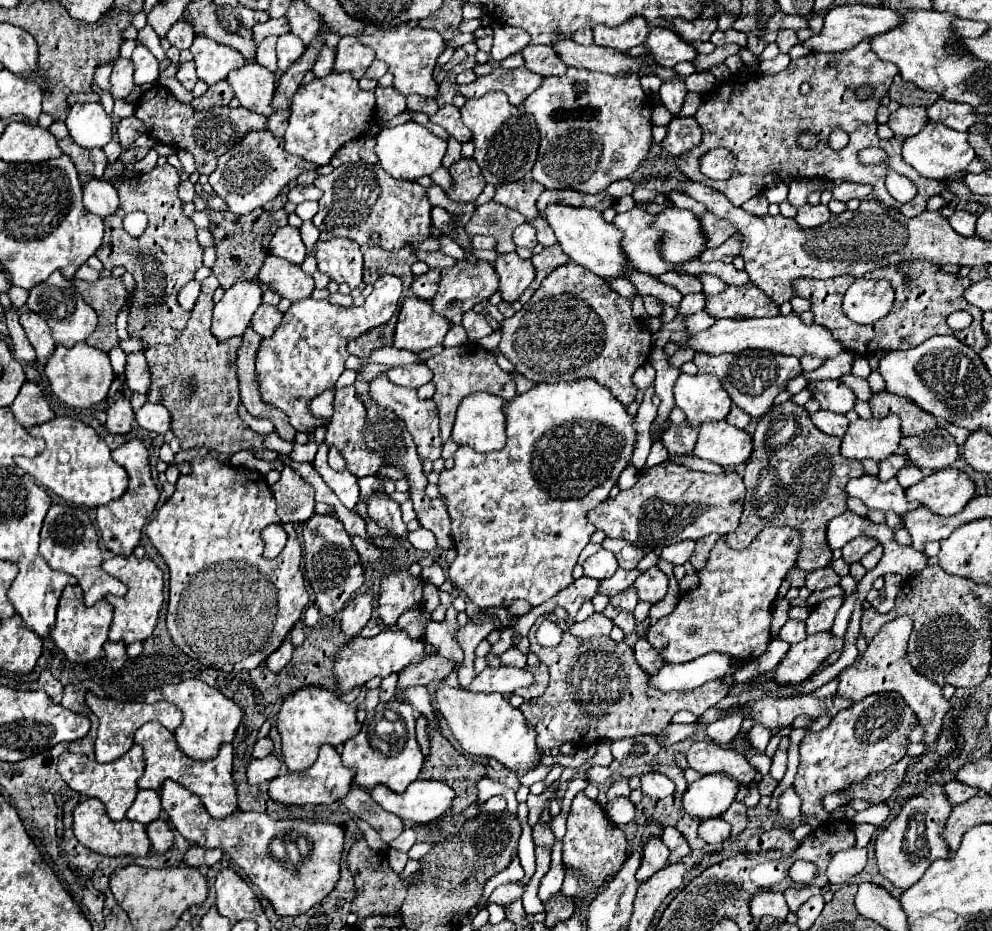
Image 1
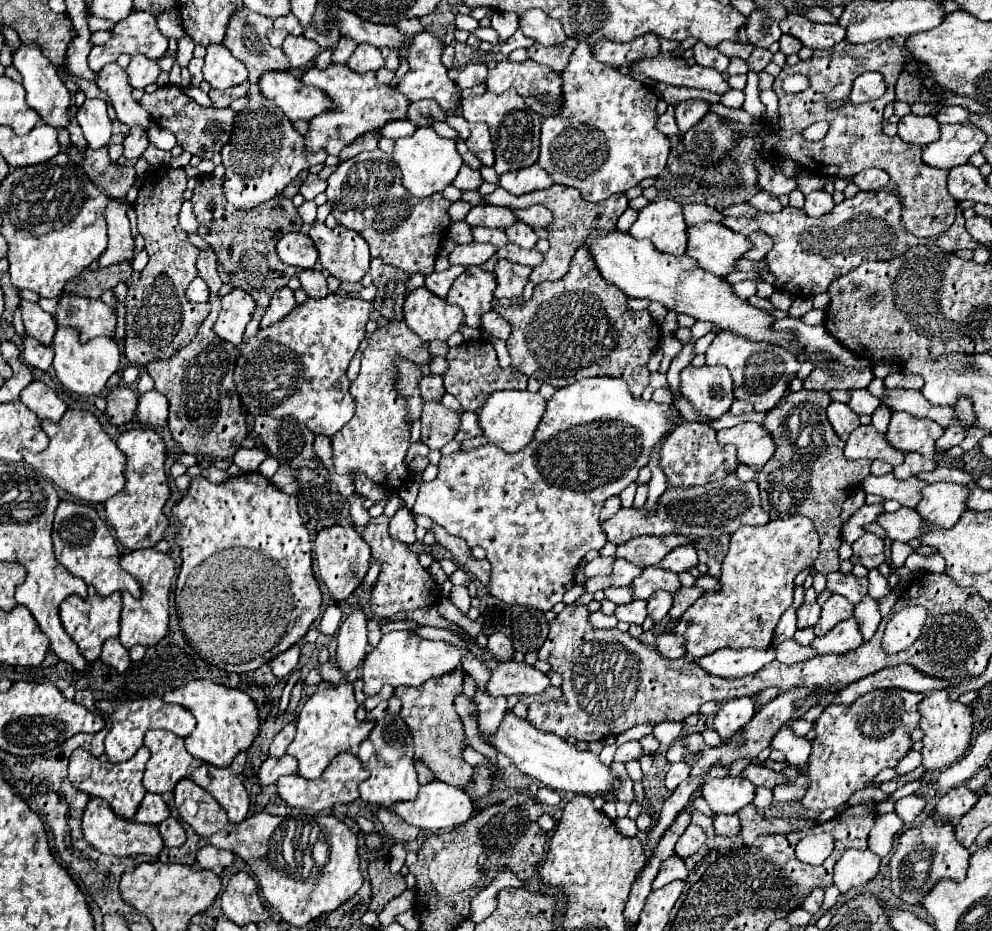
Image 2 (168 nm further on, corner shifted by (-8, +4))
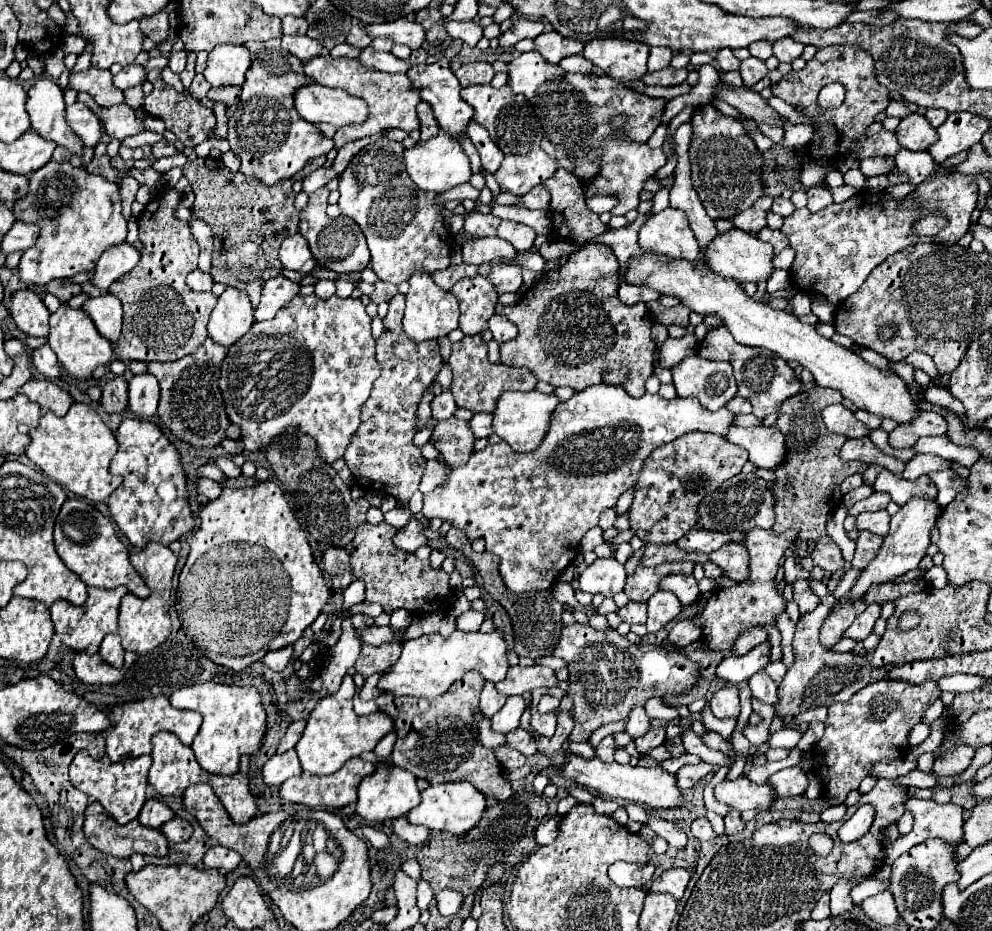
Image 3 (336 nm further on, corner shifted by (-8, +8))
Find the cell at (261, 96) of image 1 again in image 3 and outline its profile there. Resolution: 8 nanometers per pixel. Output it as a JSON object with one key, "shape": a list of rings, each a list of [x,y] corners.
{"shape":[[[309,84],[295,94],[295,108],[303,120],[313,124],[333,124],[337,128],[367,120],[367,102],[343,90],[333,90],[321,84]]]}

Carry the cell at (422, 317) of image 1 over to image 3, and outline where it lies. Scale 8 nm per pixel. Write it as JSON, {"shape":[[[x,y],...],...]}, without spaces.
{"shape":[[[415,272],[409,278],[409,292],[407,292],[407,306],[405,306],[405,316],[403,316],[403,330],[409,338],[413,338],[415,342],[423,342],[423,340],[437,340],[447,336],[451,330],[457,328],[457,320],[459,320],[459,304],[455,302],[453,294],[447,290],[439,290],[439,286],[435,286],[431,274],[427,272]]]}

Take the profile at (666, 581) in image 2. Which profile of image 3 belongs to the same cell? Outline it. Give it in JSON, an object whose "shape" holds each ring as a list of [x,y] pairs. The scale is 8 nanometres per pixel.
{"shape":[[[685,574],[663,578],[661,580],[661,590],[673,592],[685,608],[691,606],[691,604],[695,604],[697,598],[699,598],[699,594],[701,594],[699,588],[697,588],[697,580],[693,576],[685,576]]]}

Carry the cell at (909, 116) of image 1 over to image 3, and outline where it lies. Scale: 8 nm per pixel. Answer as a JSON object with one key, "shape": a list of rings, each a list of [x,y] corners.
{"shape":[[[909,114],[901,120],[895,132],[899,144],[907,150],[927,150],[937,140],[937,130],[927,122],[925,116]]]}

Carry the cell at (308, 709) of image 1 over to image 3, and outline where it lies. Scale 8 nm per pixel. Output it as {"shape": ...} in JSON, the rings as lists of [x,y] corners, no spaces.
{"shape":[[[347,674],[343,678],[343,684],[337,694],[325,696],[317,702],[315,710],[309,716],[305,732],[295,746],[303,772],[309,772],[315,776],[333,774],[347,760],[373,750],[377,746],[377,742],[393,730],[393,720],[387,714],[375,712],[369,716],[357,716],[353,712],[353,702],[351,702],[353,694],[355,694],[355,684],[353,684],[353,678]]]}

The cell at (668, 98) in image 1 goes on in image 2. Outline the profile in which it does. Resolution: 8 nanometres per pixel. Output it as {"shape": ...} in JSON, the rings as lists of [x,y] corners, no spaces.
{"shape":[[[683,100],[675,108],[675,118],[679,126],[679,136],[685,134],[693,124],[697,124],[709,112],[709,104],[703,100]]]}

